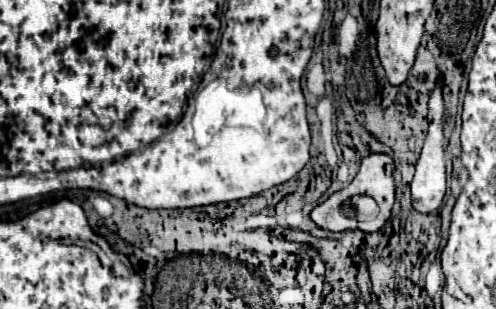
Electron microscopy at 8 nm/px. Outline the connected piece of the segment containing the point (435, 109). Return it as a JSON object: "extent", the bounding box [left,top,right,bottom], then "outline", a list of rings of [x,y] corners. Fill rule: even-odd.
{"extent":[411,78,445,214],"outline":[[[441,78],[437,80],[437,86],[431,90],[431,98],[429,98],[429,134],[425,138],[419,162],[417,162],[417,170],[415,170],[415,178],[411,182],[411,194],[413,194],[413,208],[429,214],[435,212],[445,196],[445,136],[443,136],[443,94],[441,94]]]}

